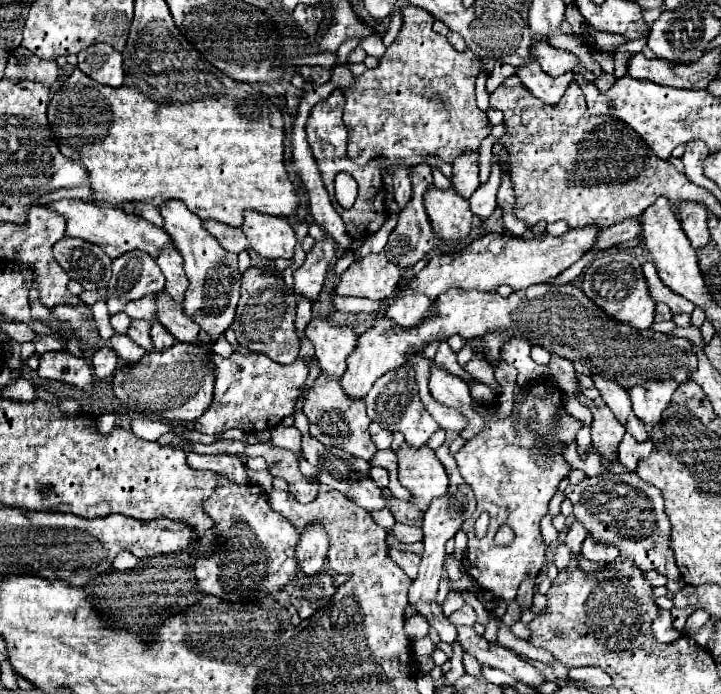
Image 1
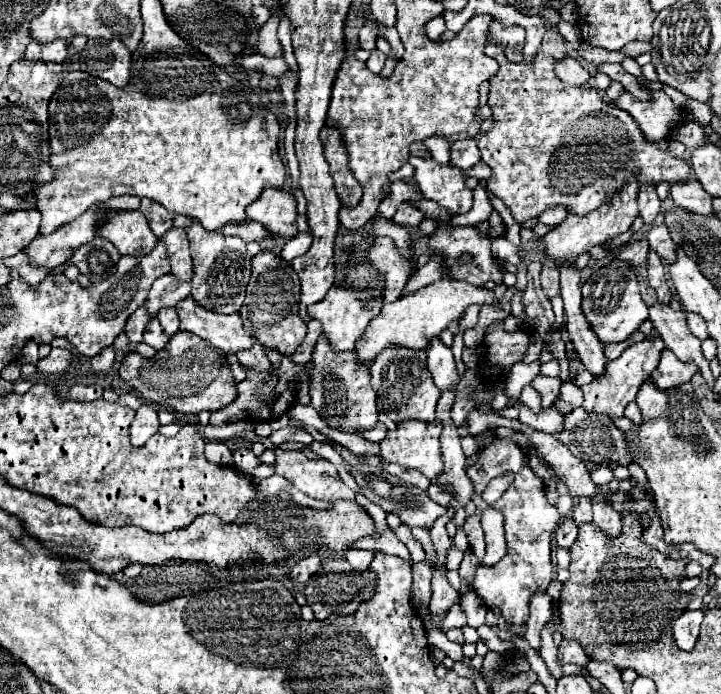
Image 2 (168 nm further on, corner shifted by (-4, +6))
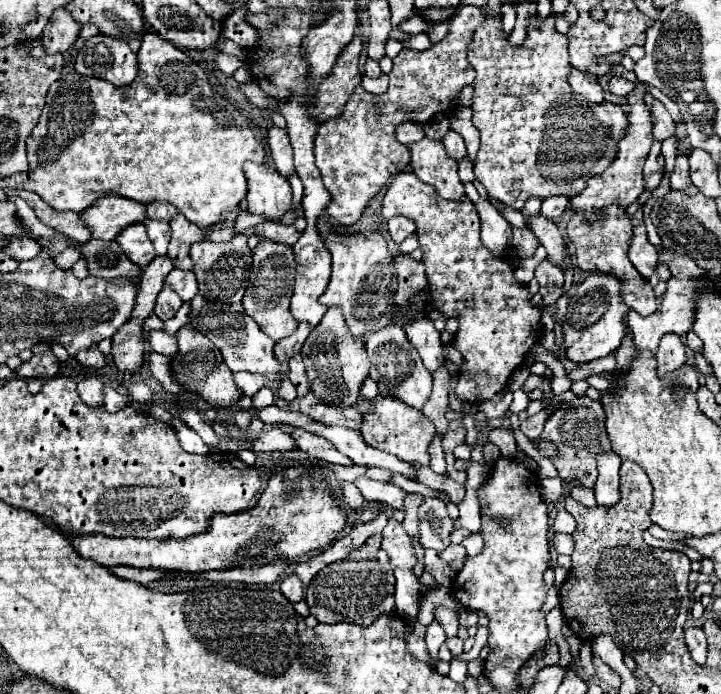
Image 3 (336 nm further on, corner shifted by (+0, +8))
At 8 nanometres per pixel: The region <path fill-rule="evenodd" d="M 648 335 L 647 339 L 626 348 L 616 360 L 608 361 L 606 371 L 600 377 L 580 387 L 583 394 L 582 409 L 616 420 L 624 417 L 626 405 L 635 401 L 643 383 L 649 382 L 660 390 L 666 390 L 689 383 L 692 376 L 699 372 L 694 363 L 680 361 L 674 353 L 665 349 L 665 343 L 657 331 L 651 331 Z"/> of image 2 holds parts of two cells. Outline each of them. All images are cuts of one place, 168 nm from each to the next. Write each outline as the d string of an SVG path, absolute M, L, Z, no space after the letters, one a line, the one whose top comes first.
M651 331L648 335L647 339L626 348L616 360L608 361L606 371L600 377L595 377L590 384L580 387L583 394L582 409L606 415L612 420L624 417L626 405L635 401L640 387L657 368L662 351L665 349L665 343L657 331Z
M664 349L657 368L654 369L647 382L660 390L671 389L677 385L689 383L696 372L699 372L699 369L694 363L680 361L674 353Z

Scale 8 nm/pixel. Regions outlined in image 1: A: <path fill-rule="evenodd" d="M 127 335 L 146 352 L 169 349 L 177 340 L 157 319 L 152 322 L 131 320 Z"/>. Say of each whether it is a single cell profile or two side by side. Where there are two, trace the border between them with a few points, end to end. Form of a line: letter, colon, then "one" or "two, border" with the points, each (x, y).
A: two, border (151, 322), (150, 335), (155, 349)

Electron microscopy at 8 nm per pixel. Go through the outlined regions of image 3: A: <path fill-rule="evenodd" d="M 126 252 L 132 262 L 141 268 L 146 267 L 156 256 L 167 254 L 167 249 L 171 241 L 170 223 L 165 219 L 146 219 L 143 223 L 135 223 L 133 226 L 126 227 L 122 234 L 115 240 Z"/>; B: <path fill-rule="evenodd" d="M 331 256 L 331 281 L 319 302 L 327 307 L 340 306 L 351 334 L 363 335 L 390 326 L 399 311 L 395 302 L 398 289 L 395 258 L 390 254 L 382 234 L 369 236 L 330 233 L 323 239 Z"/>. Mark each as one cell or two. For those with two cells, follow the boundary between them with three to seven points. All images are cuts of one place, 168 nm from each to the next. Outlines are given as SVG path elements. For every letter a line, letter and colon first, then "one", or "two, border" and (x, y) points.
A: two, border (143, 224), (150, 240), (156, 255)
B: one

